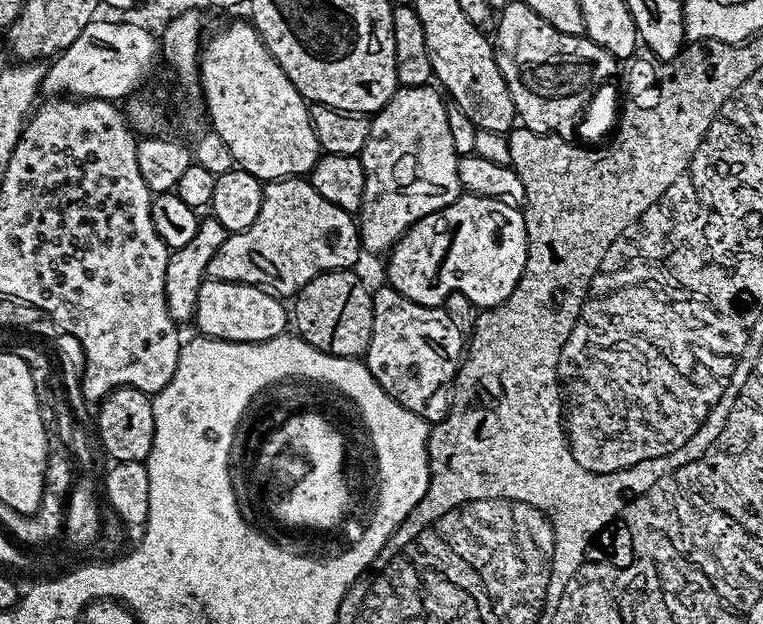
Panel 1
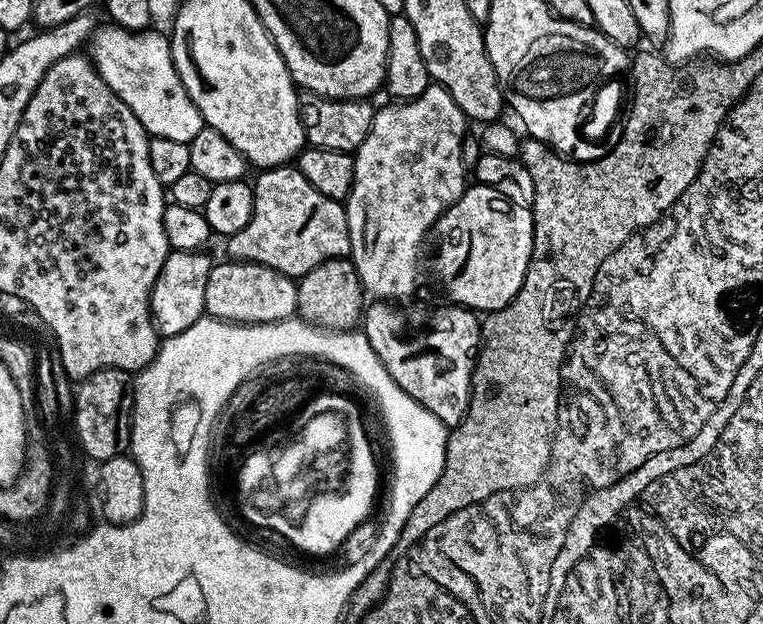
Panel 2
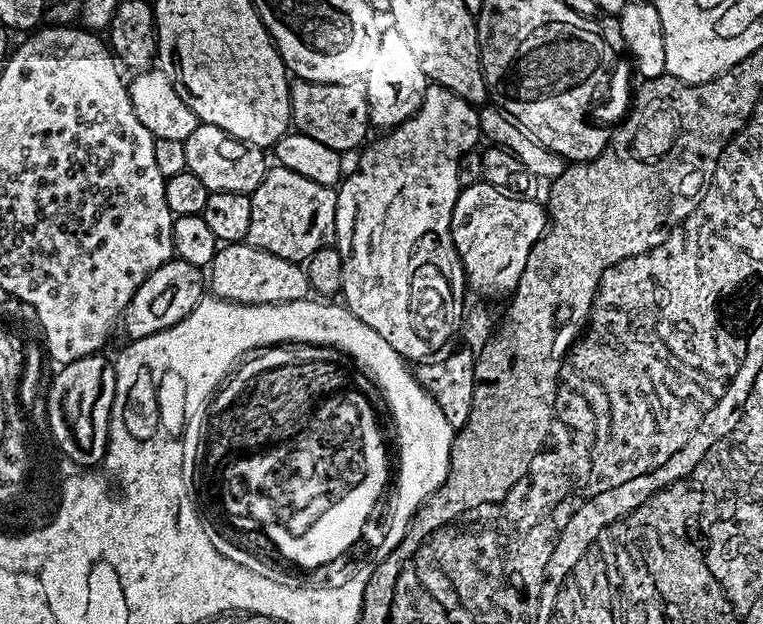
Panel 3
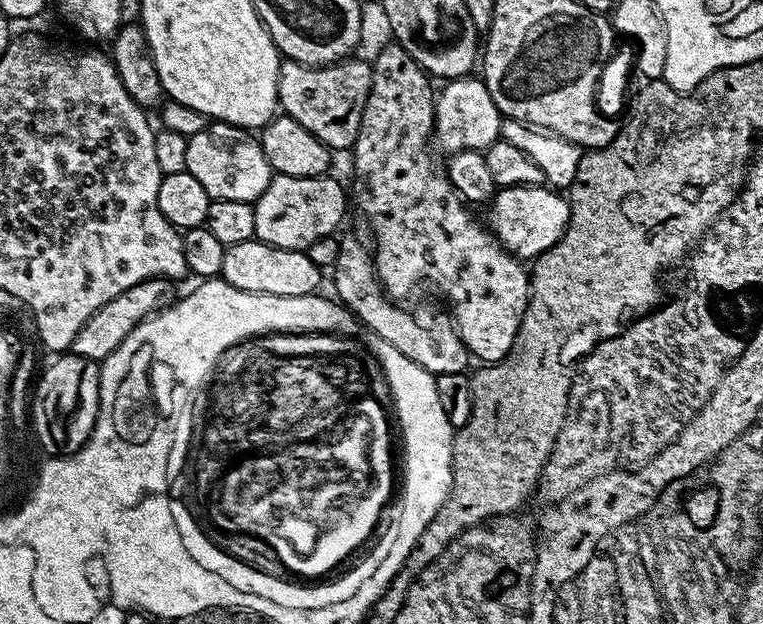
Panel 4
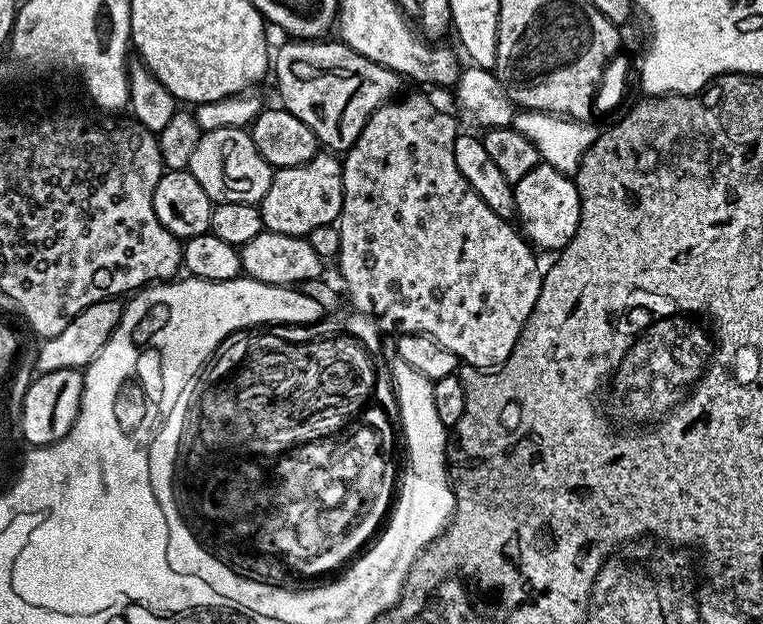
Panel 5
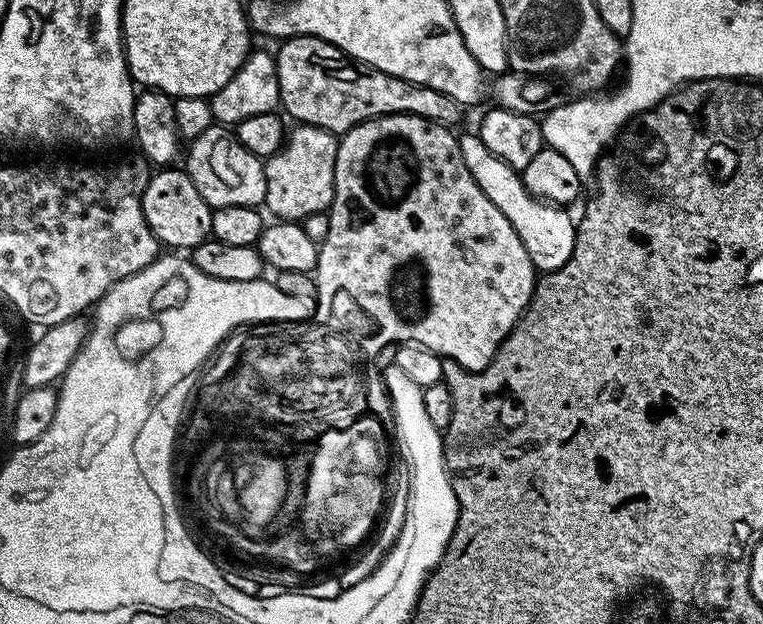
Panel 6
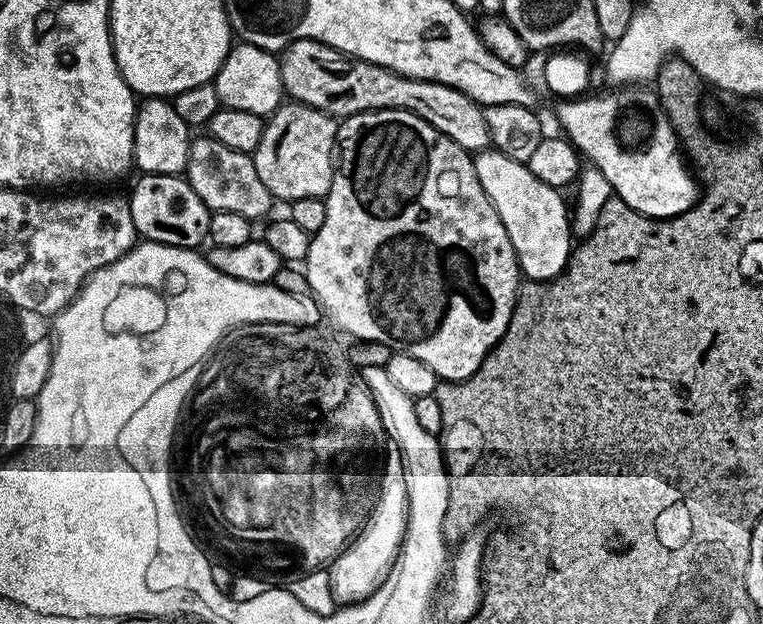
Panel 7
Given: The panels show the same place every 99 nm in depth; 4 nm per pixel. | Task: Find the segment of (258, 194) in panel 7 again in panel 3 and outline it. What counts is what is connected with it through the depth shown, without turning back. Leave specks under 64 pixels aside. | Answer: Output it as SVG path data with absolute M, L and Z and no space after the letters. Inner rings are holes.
M197 123L194 134L190 134L190 138L183 141L186 146L187 171L194 174L194 178L199 178L202 186L206 186L209 192L251 194L260 185L264 173L270 167L269 161L264 161L265 149L234 138L218 126Z

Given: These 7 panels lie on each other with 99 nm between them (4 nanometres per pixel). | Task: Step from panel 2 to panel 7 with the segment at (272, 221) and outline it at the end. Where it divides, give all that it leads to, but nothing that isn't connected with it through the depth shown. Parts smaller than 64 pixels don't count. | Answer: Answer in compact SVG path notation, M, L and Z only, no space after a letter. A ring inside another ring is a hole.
M295 102L281 103L267 117L264 133L251 157L258 170L258 178L262 178L262 186L270 190L272 197L285 202L327 197L332 185L334 153L337 151L337 127L337 121L328 113Z

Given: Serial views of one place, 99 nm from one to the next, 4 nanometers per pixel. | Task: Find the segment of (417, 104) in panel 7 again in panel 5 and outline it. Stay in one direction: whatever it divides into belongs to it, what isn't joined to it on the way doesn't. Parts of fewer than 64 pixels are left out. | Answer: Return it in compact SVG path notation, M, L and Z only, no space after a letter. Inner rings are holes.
M289 39L289 44L284 44L274 52L274 76L276 72L276 88L280 91L279 103L294 118L306 122L310 130L316 135L317 141L325 149L336 154L347 153L354 146L358 134L366 126L366 122L381 108L389 103L401 91L402 77L394 70L358 54L343 42L331 44L331 39L297 40Z

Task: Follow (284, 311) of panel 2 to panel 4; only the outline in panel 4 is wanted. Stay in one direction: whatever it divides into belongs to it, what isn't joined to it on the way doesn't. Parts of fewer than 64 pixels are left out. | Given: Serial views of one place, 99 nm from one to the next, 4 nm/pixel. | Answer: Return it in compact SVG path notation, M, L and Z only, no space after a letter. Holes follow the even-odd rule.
M255 238L227 245L220 276L240 292L275 296L311 296L320 284L321 265L310 262L307 251L282 250Z

